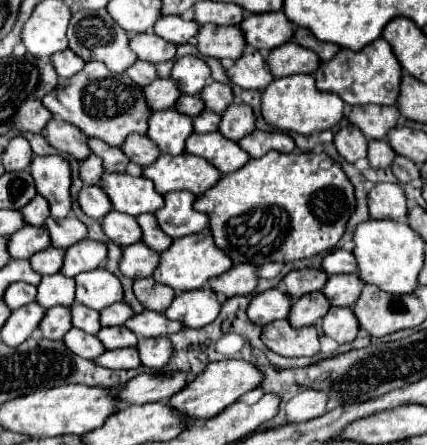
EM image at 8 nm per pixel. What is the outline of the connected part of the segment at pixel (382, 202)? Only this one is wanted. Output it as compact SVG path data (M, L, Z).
M378 183L368 193L372 219L406 219L408 203L404 189L398 183Z

